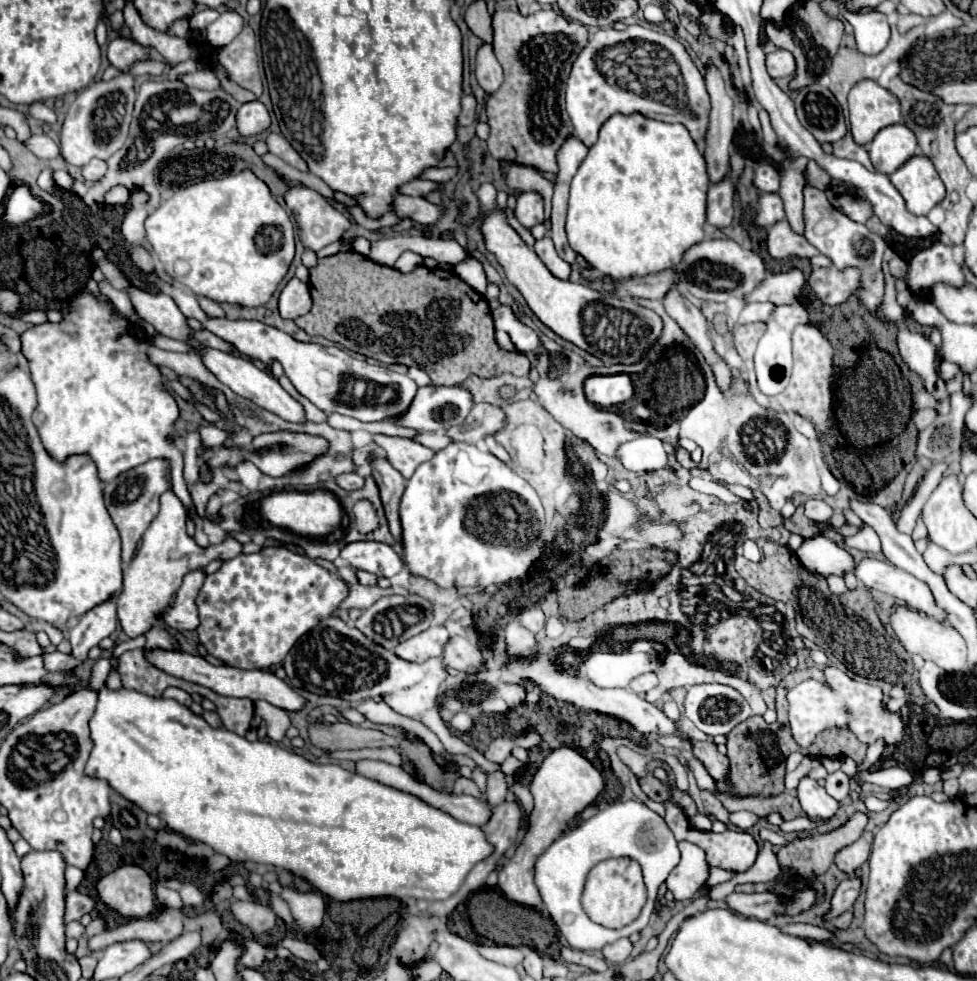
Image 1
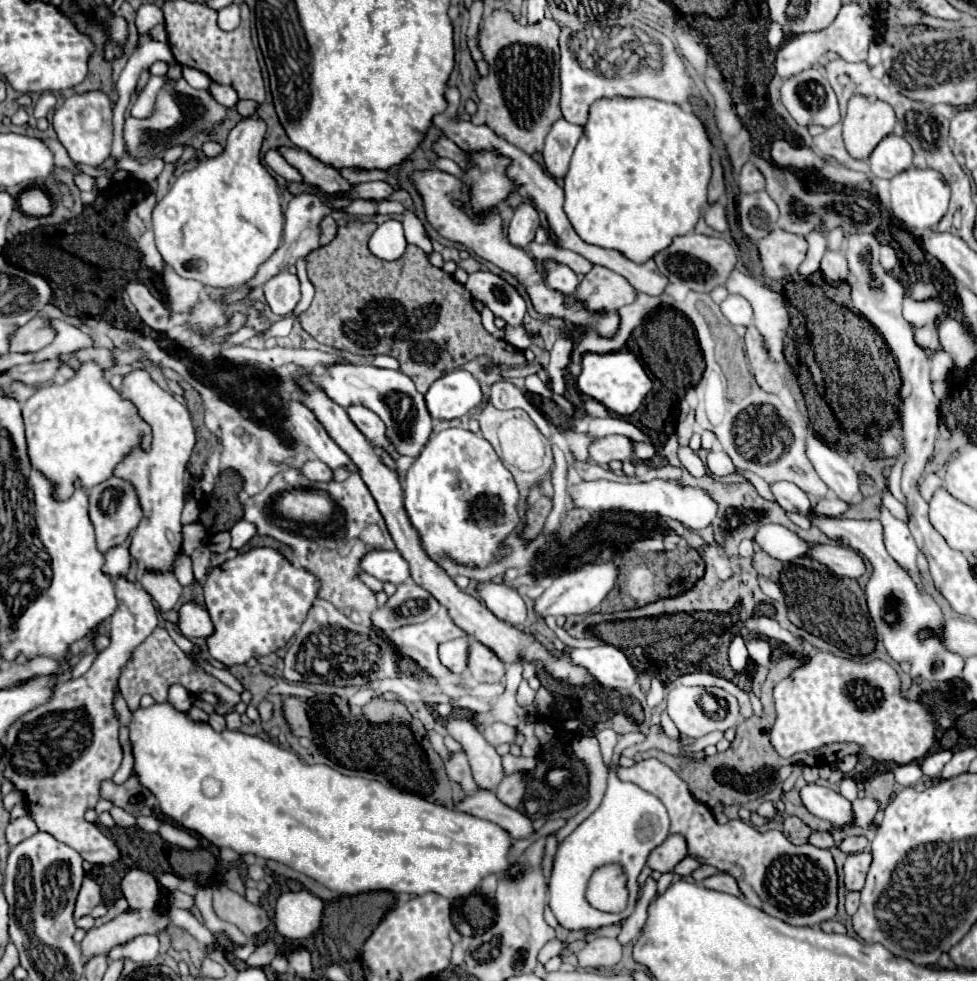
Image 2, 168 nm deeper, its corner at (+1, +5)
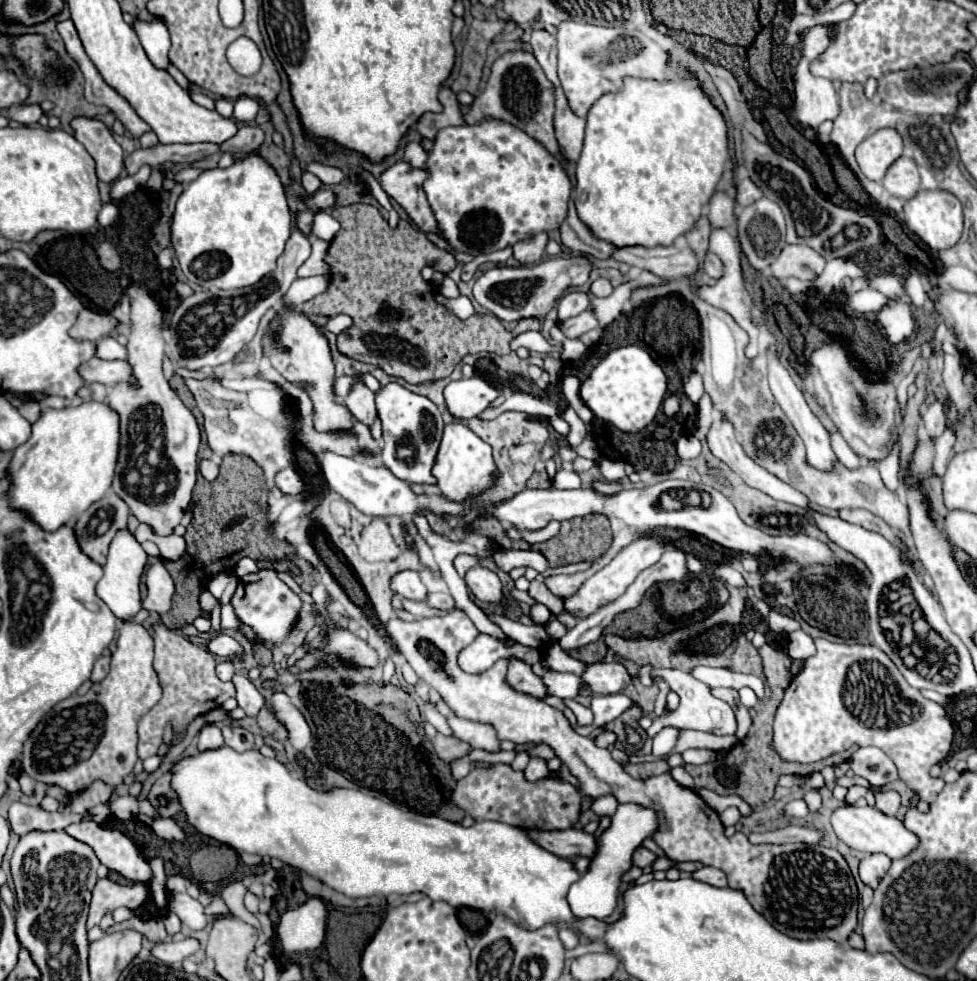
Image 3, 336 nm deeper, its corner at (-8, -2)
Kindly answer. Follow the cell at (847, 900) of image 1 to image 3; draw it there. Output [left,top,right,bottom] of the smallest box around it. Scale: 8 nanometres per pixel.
[859,853,889,889]

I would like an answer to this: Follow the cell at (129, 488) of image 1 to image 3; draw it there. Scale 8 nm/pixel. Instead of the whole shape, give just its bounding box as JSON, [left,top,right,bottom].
[75,491,129,565]

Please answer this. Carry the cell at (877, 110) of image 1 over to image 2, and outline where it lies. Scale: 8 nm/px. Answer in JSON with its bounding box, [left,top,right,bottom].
[842,96,896,160]

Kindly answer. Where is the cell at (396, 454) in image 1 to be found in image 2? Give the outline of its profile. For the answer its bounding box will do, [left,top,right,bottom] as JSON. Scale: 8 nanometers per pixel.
[346,404,398,460]

